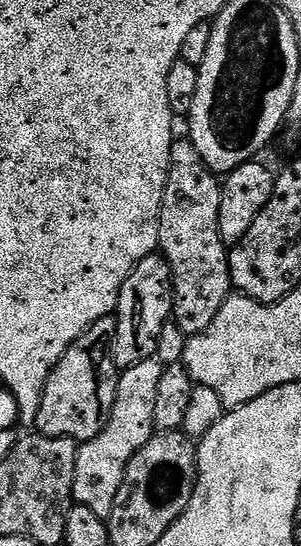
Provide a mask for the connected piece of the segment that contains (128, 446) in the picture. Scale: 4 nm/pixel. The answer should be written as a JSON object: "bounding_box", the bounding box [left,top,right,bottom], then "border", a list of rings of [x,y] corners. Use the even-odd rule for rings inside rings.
{"bounding_box":[73,358,164,517],"border":[[[156,358],[137,362],[137,366],[132,368],[122,369],[115,391],[113,414],[105,430],[101,430],[97,438],[84,440],[79,444],[73,486],[75,504],[89,506],[89,510],[93,510],[98,516],[110,517],[117,502],[117,494],[123,485],[127,463],[135,457],[137,450],[141,450],[141,446],[148,444],[152,436],[156,435],[157,386],[161,383],[164,367],[163,361]]]}

